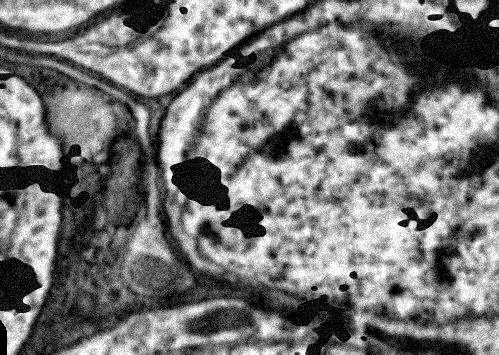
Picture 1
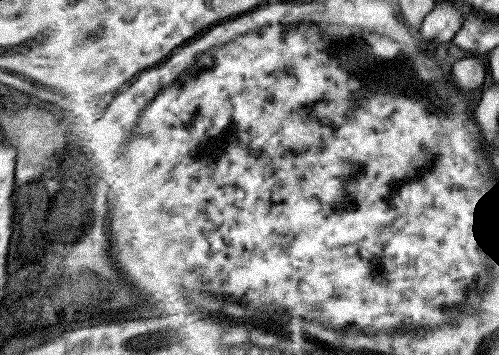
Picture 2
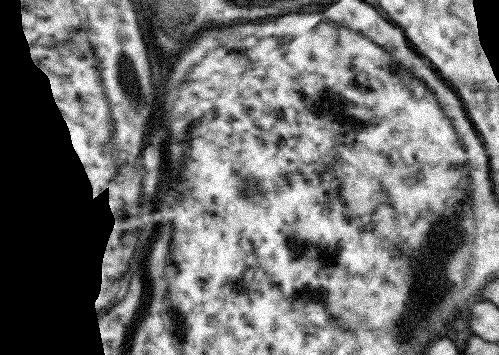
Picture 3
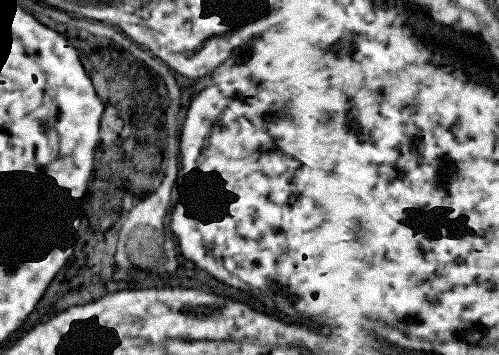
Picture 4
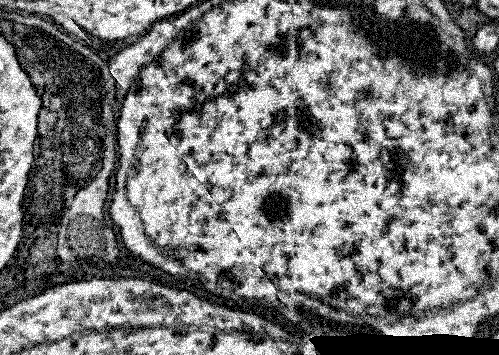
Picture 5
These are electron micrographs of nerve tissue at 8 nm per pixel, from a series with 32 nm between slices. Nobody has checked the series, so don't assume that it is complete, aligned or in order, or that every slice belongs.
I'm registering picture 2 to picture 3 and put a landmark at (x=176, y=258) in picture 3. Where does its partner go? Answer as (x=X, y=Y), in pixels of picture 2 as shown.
(x=339, y=324)

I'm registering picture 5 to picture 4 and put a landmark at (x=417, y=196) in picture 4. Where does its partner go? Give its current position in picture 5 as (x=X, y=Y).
(x=372, y=190)

